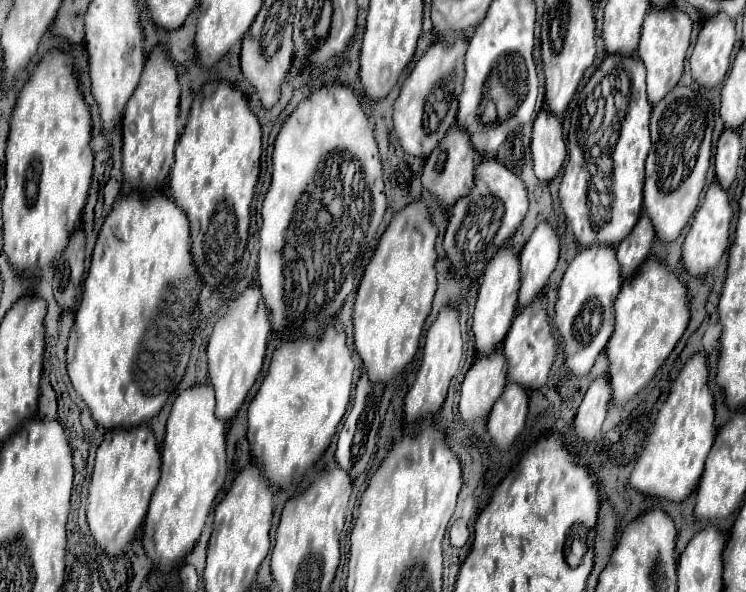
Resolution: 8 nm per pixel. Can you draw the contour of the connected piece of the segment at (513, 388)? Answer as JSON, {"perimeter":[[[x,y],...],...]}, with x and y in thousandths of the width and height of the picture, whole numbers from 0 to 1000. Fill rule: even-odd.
{"perimeter":[[[680,647],[680,657],[674,657],[674,671],[664,677],[653,708],[655,735],[669,758],[685,755],[690,738],[704,721],[704,704],[706,704],[706,660],[698,650]]]}

